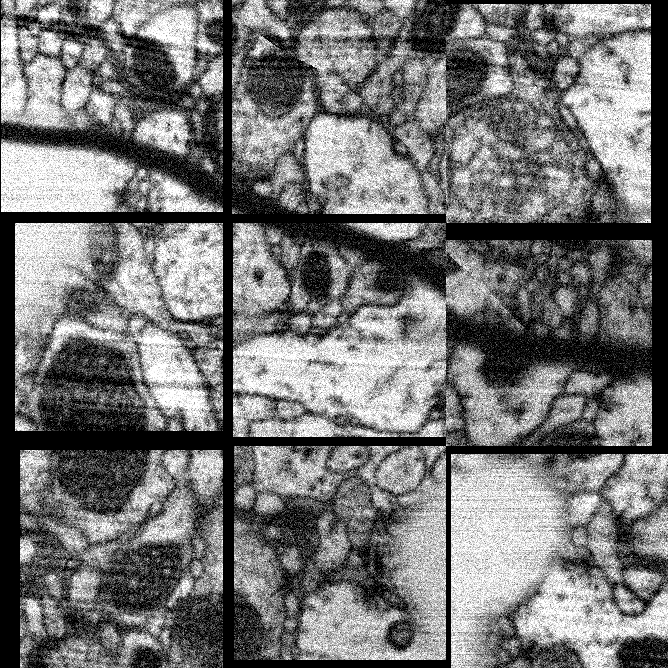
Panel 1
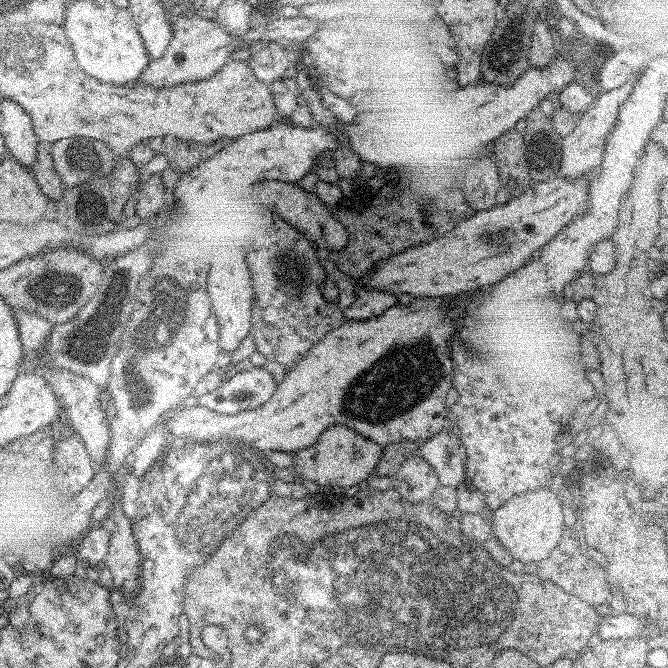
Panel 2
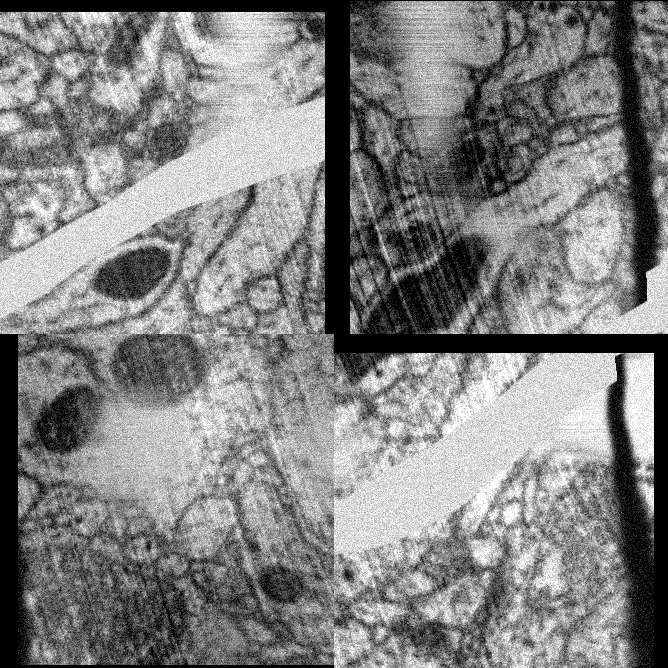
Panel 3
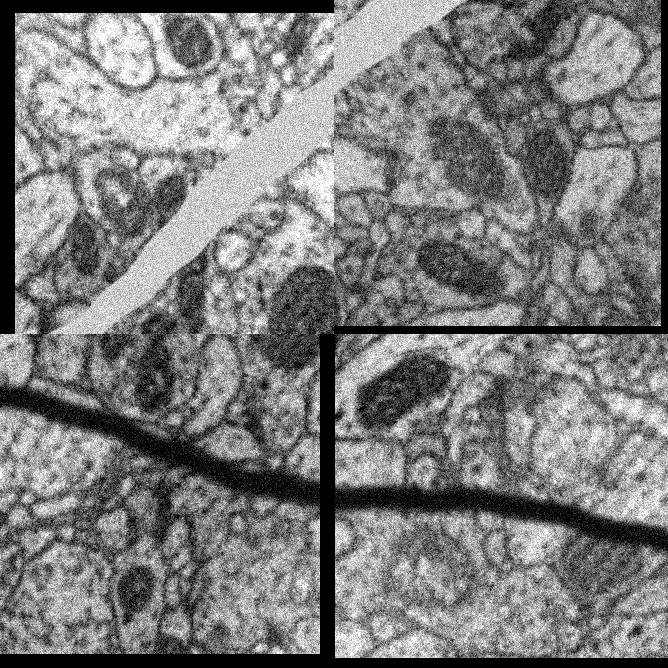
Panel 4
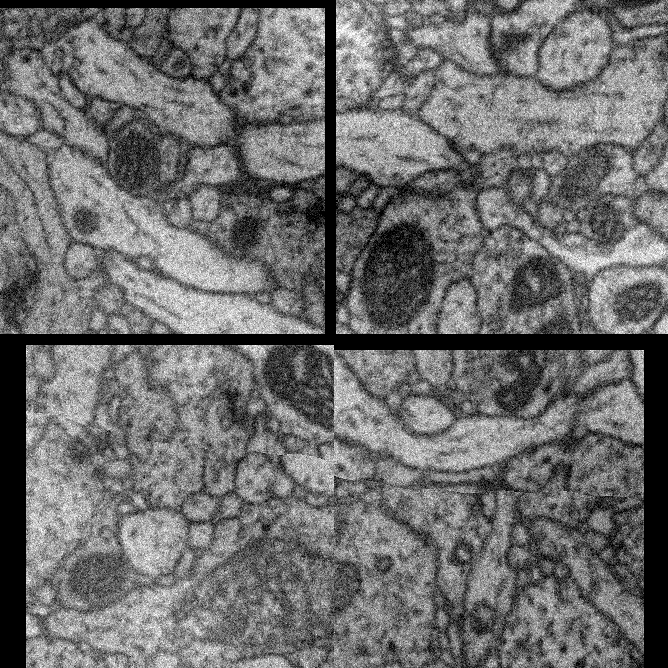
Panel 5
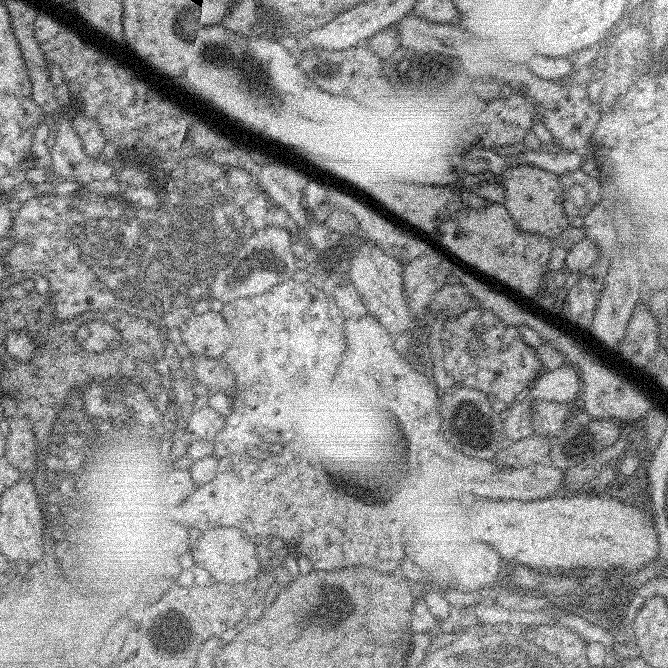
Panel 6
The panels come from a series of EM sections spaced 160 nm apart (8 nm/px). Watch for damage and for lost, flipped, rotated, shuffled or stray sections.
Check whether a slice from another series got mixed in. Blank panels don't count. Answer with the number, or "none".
1

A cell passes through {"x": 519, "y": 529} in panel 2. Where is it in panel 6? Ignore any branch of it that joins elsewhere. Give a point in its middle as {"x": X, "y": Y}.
{"x": 230, "y": 557}

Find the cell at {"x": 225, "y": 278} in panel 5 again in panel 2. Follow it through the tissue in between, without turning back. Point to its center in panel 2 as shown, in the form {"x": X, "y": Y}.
{"x": 492, "y": 245}

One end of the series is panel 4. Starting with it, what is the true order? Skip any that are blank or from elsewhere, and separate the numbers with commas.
4, 5, 2, 3, 6

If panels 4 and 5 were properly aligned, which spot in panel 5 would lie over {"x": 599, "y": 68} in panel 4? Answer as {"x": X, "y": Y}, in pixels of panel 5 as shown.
{"x": 81, "y": 62}

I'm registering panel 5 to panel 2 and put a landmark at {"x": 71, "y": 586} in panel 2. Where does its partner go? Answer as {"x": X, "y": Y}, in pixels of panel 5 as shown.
{"x": 551, "y": 599}

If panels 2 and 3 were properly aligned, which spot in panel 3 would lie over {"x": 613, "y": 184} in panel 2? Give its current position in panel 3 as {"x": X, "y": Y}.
{"x": 271, "y": 220}

